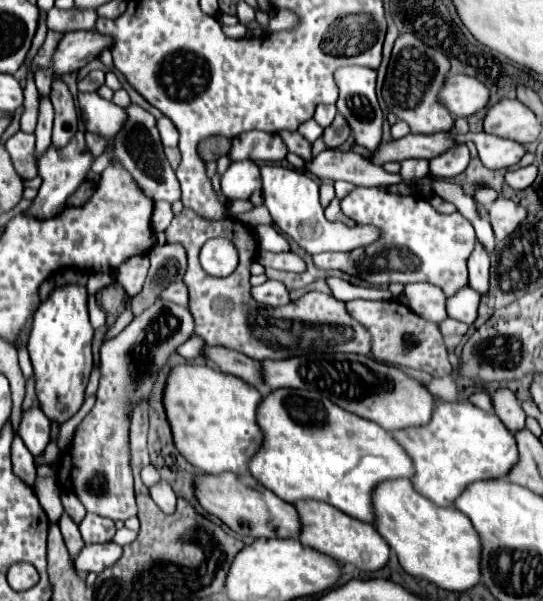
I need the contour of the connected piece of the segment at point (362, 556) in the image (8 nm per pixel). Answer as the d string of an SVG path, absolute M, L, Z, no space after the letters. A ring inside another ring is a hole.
M296 501L292 505L296 507L298 519L302 523L302 527L300 527L300 543L302 545L322 551L322 553L334 557L336 561L352 563L364 571L376 571L388 563L390 547L376 533L376 529L370 523L352 519L346 513L340 513L336 507L322 503L322 501Z

